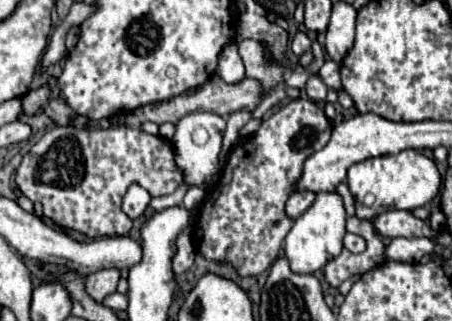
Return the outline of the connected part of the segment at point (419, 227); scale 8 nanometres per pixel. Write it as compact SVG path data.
M387 211L373 219L375 229L383 237L431 237L433 229L427 221L417 219L411 211Z

